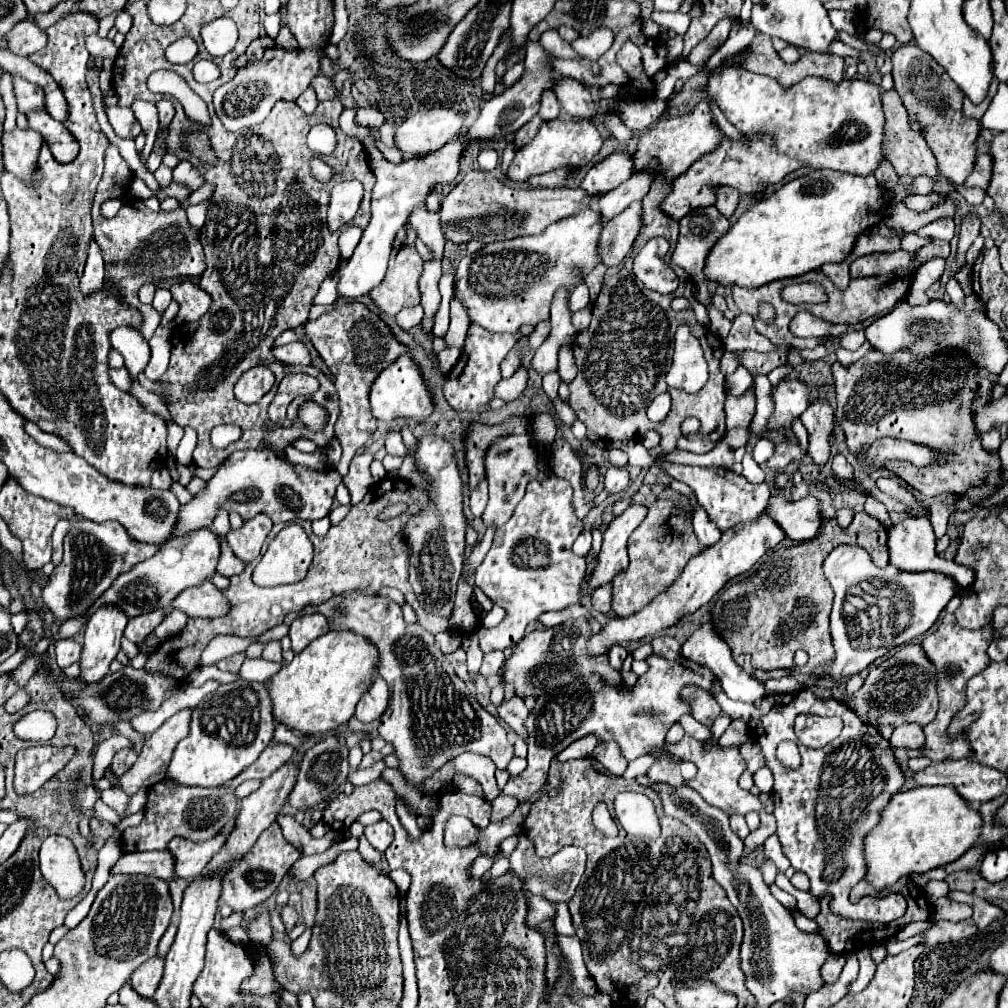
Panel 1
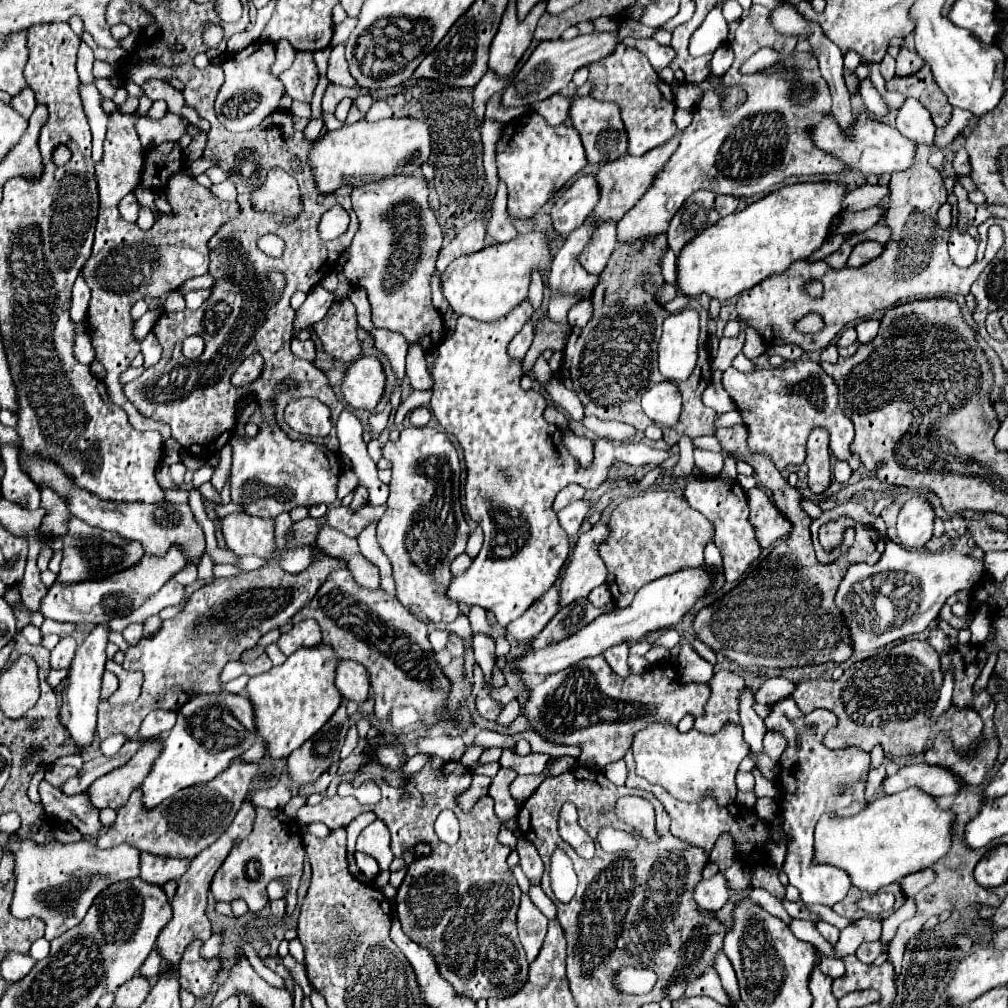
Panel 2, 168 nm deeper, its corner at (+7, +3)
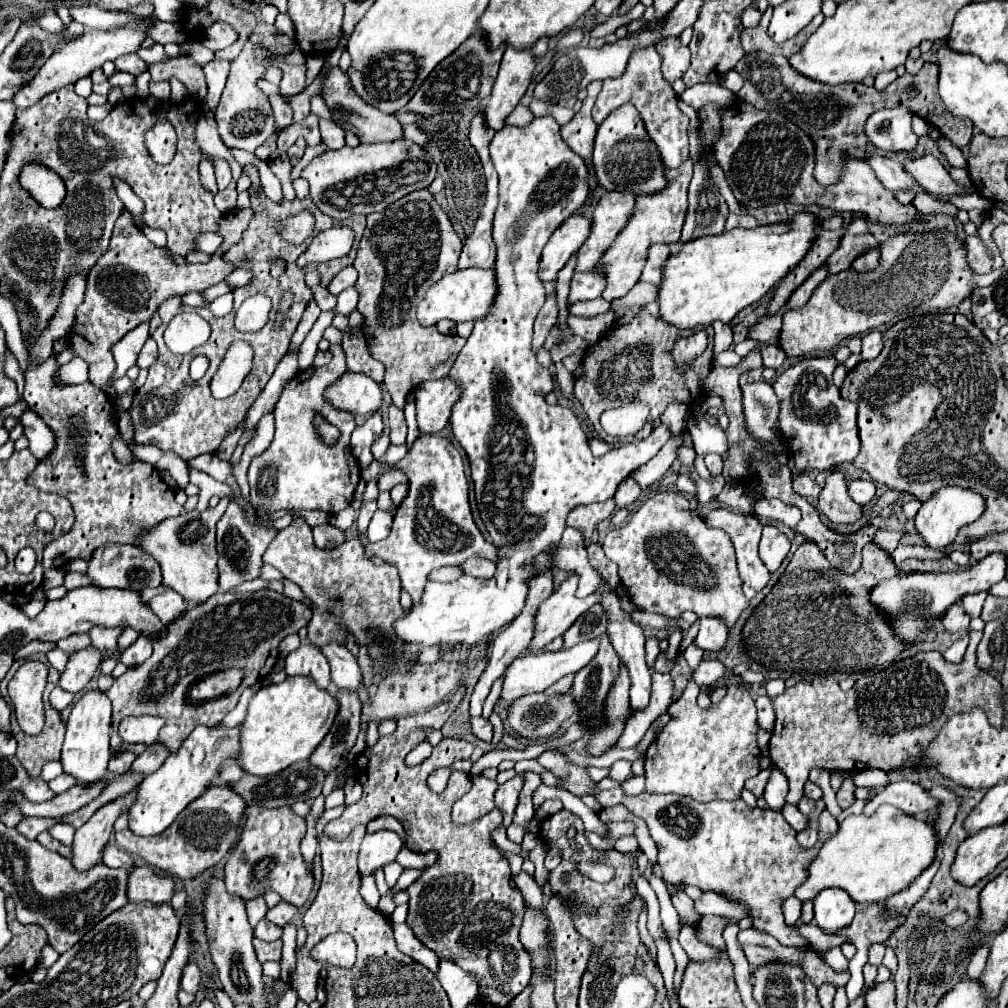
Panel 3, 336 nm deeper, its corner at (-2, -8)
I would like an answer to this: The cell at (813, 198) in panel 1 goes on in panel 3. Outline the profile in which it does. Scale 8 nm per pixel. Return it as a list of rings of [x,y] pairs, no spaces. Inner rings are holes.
[[[797,214],[789,224],[773,224],[773,226],[757,226],[755,230],[735,228],[717,236],[699,236],[681,246],[681,250],[671,252],[663,262],[663,280],[659,284],[659,316],[663,322],[679,328],[693,330],[695,326],[709,326],[715,320],[729,324],[735,314],[749,304],[759,302],[767,296],[767,292],[781,280],[785,274],[799,264],[799,260],[811,248],[813,238],[819,234],[819,222],[811,214]]]

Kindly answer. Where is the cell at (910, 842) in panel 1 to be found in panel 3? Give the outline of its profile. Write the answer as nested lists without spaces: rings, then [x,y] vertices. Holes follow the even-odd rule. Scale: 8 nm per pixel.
[[[879,806],[873,816],[847,816],[841,824],[837,834],[823,844],[815,860],[807,866],[807,880],[795,890],[795,896],[801,902],[813,900],[825,888],[841,888],[845,890],[857,904],[871,904],[881,902],[903,888],[907,888],[935,858],[937,852],[937,836],[935,828],[929,822],[917,820],[915,816],[899,814],[893,806]]]

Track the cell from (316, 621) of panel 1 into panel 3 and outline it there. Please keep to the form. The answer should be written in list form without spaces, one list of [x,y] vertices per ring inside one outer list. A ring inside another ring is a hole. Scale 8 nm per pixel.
[[[301,644],[295,652],[291,652],[287,656],[285,672],[287,676],[309,676],[321,690],[327,690],[331,682],[329,662],[313,644]]]

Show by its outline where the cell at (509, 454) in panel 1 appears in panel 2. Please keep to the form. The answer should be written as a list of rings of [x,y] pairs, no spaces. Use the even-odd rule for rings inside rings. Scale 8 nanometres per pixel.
[[[478,525],[478,527],[474,529],[474,533],[470,535],[470,539],[468,539],[466,553],[468,553],[470,557],[476,557],[476,555],[478,555],[478,551],[482,549],[482,541],[484,541],[484,531],[482,531],[482,527]]]

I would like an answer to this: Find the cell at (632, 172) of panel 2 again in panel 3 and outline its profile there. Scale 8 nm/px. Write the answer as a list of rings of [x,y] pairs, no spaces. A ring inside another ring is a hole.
[[[605,192],[605,196],[595,206],[591,234],[577,252],[579,260],[575,272],[587,272],[597,264],[597,258],[605,254],[607,246],[611,246],[619,230],[623,230],[623,226],[627,224],[633,208],[635,208],[633,194]]]

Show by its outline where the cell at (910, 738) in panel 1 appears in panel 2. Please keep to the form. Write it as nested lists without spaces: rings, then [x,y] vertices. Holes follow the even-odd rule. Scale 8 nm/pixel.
[[[886,755],[884,757],[884,761],[882,761],[882,765],[878,767],[878,769],[872,769],[870,773],[868,773],[868,787],[866,787],[866,801],[872,801],[872,797],[874,797],[874,793],[880,789],[880,783],[884,781],[884,777],[886,777],[886,763],[890,763],[892,759]]]

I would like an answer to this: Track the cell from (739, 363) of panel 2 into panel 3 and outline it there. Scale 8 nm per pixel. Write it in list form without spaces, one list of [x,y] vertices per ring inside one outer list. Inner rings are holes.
[[[725,350],[723,354],[717,354],[715,360],[719,366],[737,366],[741,362],[741,356],[737,356],[733,350]]]

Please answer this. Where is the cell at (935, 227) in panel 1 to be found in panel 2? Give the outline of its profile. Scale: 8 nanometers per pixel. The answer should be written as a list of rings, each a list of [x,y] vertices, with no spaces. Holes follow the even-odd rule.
[[[947,202],[939,208],[937,213],[937,222],[941,227],[949,228],[951,226],[951,209],[951,205]]]

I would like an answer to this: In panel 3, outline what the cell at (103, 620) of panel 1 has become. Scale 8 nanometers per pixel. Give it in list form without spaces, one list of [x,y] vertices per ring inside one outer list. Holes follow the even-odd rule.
[[[87,692],[81,700],[73,706],[71,716],[67,720],[67,734],[61,750],[61,764],[65,774],[73,776],[79,784],[93,784],[107,776],[107,762],[111,758],[109,750],[109,736],[111,736],[111,702],[109,698],[99,692]]]

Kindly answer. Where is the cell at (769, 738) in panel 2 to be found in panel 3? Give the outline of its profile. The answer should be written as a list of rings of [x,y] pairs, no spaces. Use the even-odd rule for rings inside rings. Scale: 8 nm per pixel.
[[[971,632],[971,642],[967,654],[959,664],[945,662],[939,652],[919,652],[911,658],[891,664],[885,670],[879,670],[871,676],[865,676],[855,682],[849,692],[843,692],[835,680],[813,680],[813,682],[797,682],[795,686],[787,688],[779,698],[775,698],[775,728],[769,740],[769,756],[773,764],[787,776],[789,780],[789,794],[787,802],[797,804],[804,796],[804,786],[809,778],[809,770],[825,768],[829,772],[853,772],[853,770],[867,770],[879,768],[885,772],[893,772],[901,768],[909,758],[921,754],[923,746],[935,738],[941,730],[943,722],[953,714],[961,714],[963,710],[971,710],[975,706],[983,706],[989,714],[989,722],[993,726],[1003,726],[1005,722],[1005,698],[1003,686],[997,678],[993,678],[987,670],[977,666],[975,648],[981,640],[981,632]]]

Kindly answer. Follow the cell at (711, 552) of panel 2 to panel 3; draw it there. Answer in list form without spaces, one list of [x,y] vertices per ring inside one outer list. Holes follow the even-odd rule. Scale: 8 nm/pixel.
[[[703,618],[695,644],[709,652],[721,652],[727,644],[727,626],[719,618]]]

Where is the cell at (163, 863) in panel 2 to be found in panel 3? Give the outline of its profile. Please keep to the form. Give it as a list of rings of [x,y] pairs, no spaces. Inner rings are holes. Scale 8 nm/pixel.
[[[139,866],[129,874],[127,880],[127,900],[129,902],[153,902],[163,904],[173,896],[173,880],[157,876],[151,868]]]

